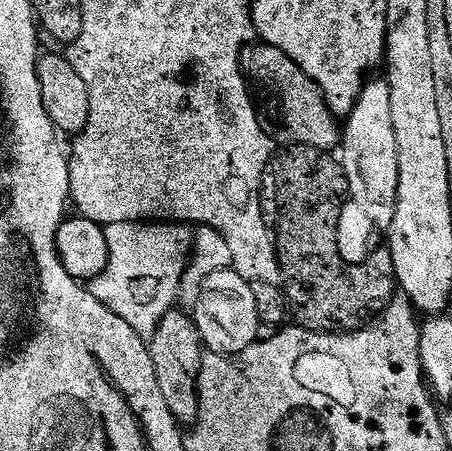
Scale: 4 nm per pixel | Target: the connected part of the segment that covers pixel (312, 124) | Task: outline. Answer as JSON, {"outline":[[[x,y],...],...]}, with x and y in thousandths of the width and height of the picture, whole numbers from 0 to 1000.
{"outline":[[[580,93],[544,100],[529,120],[529,146],[549,180],[584,186],[608,202],[617,220],[617,248],[626,255],[626,284],[644,299],[655,319],[692,324],[712,337],[739,339],[754,319],[752,268],[728,244],[701,182],[639,129],[639,120],[622,120],[613,102],[595,102]]]}

